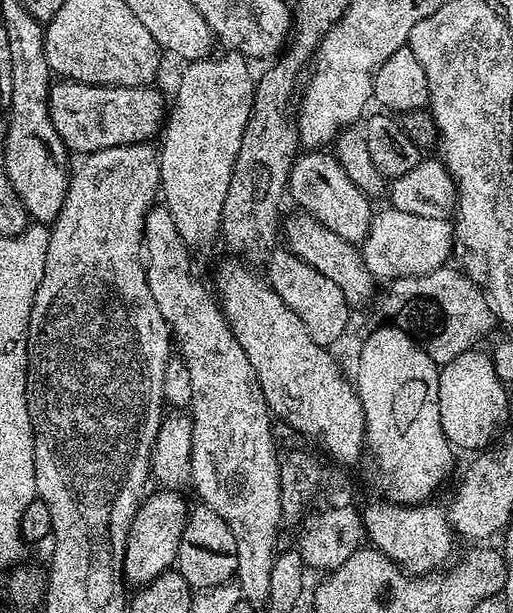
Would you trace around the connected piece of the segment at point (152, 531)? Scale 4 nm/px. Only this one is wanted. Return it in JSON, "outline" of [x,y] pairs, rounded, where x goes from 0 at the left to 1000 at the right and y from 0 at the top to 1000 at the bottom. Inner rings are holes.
{"outline":[[[320,794],[314,804],[290,803],[273,819],[273,832],[261,840],[257,863],[250,869],[250,891],[242,900],[242,945],[251,956],[279,958],[312,935],[333,930],[351,907],[351,887],[366,858],[370,824],[335,794]]]}

